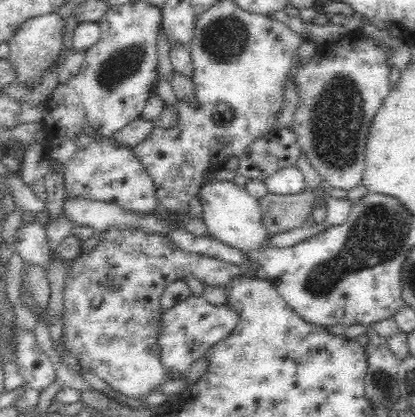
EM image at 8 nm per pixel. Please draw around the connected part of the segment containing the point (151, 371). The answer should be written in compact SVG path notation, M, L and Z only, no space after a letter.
M108 228L95 247L77 255L65 280L64 312L67 322L62 333L65 347L71 349L71 355L79 361L81 367L94 372L111 386L112 392L143 400L169 379L160 362L157 339L163 312L160 296L168 284L181 280L187 274L191 274L205 286L227 288L227 283L240 277L241 271L239 265L207 255L187 253L163 233L151 234L143 229Z

